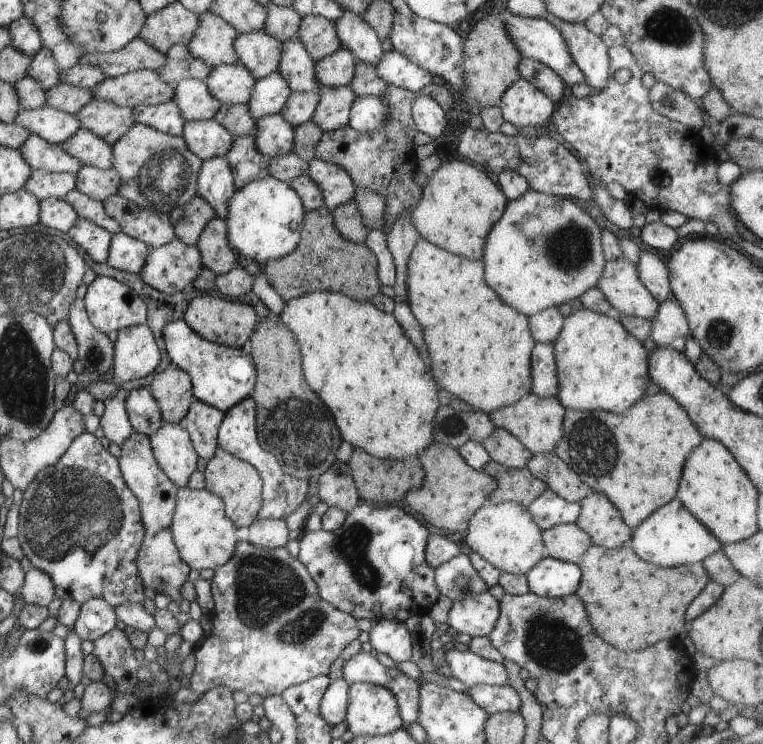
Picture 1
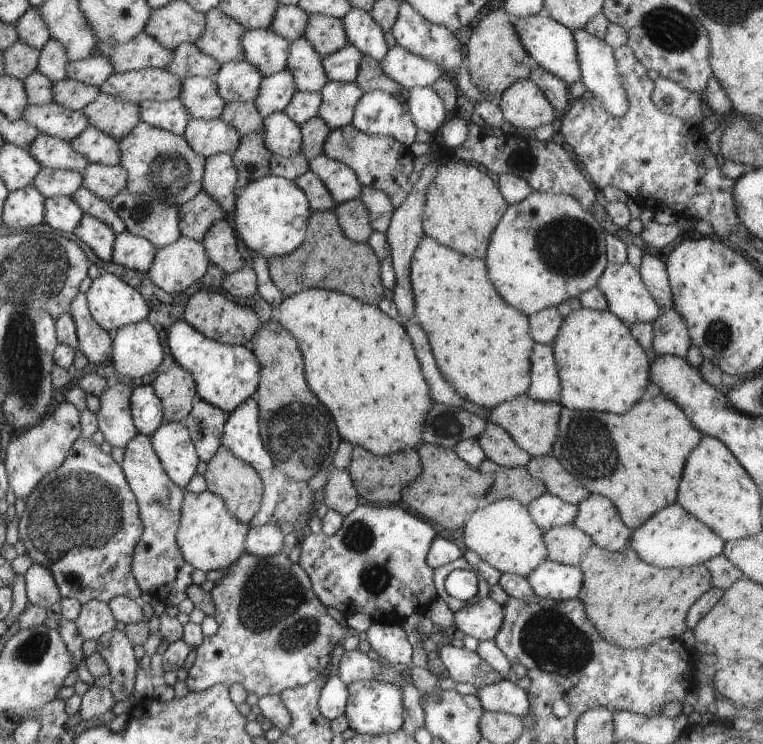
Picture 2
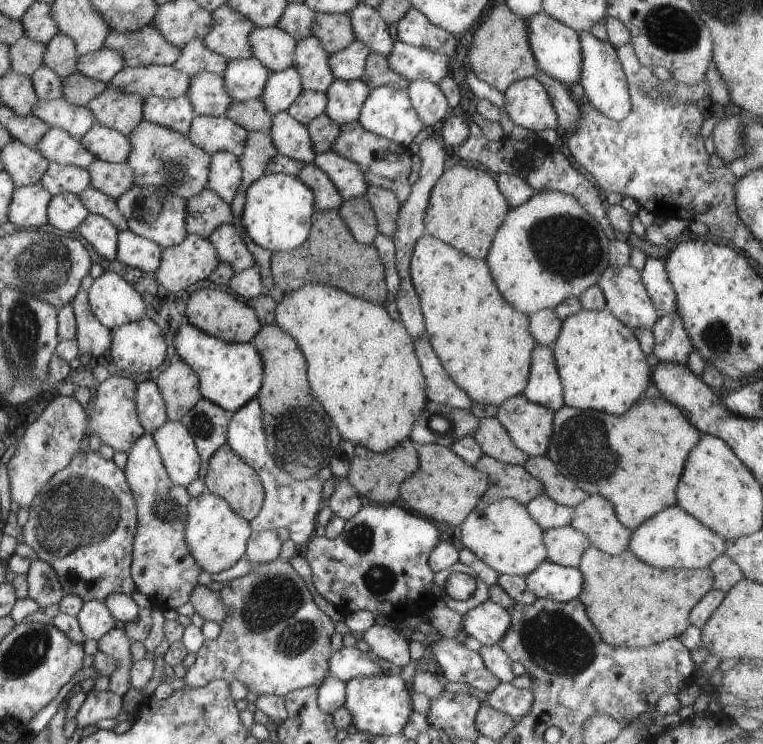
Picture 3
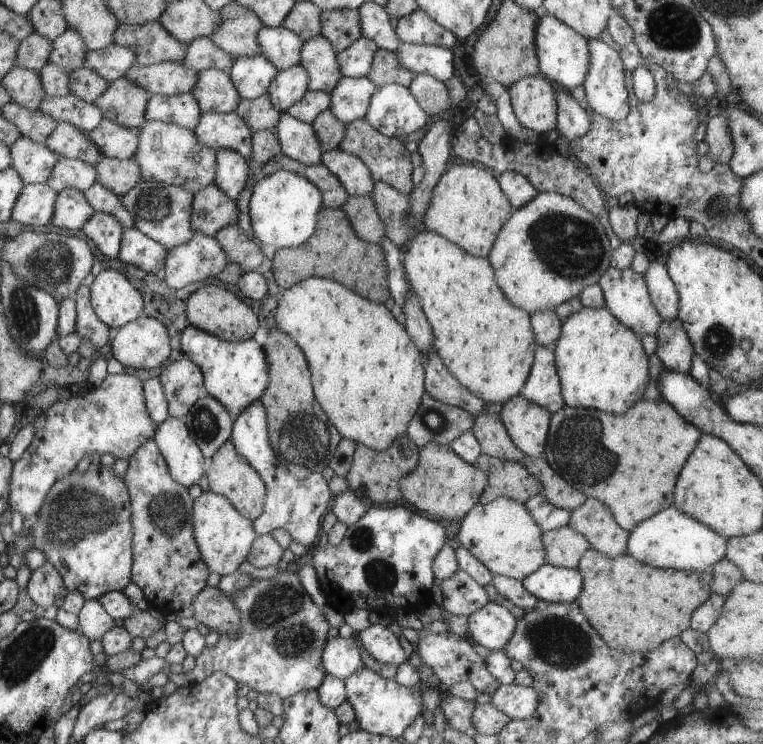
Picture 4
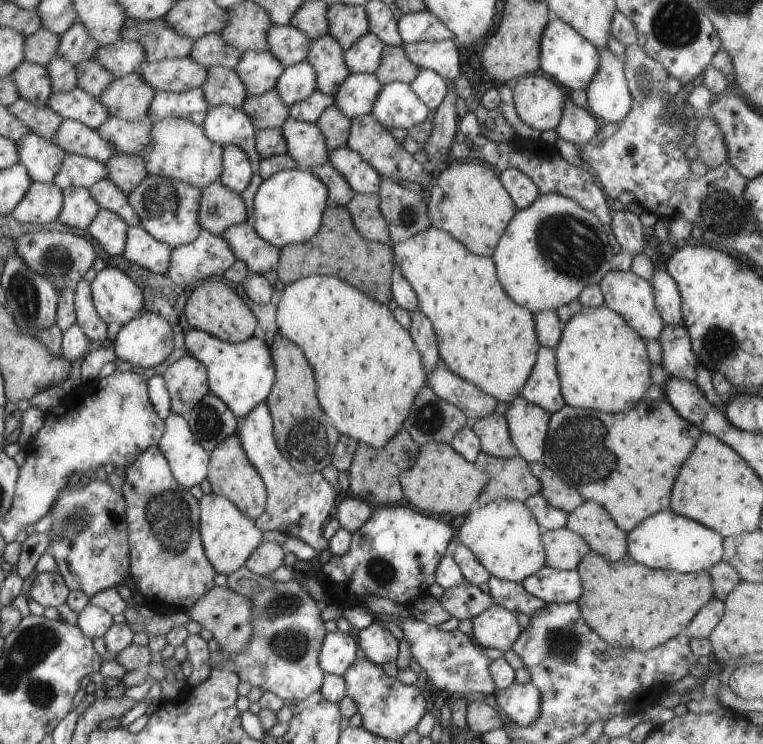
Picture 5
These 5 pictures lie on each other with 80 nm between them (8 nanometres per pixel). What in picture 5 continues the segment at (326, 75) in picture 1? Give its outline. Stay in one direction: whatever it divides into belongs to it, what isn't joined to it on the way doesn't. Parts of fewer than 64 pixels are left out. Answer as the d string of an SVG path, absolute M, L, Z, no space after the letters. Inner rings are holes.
M369 32L360 37L360 40L357 40L352 48L344 51L344 62L351 73L374 74L379 67L384 47L385 44Z

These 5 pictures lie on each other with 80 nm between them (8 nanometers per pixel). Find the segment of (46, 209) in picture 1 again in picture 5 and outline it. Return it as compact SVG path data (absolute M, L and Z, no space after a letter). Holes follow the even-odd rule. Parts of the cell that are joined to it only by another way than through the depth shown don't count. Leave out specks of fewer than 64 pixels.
M68 187L62 191L63 205L57 222L72 226L72 228L86 228L101 209L99 204L90 196L90 191L84 187Z

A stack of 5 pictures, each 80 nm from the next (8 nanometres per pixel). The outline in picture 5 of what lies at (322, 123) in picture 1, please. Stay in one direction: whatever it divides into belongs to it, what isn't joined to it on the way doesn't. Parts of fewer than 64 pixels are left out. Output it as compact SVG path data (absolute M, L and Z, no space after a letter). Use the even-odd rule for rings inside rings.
M352 73L337 88L335 105L349 119L367 115L375 106L383 84L370 73Z

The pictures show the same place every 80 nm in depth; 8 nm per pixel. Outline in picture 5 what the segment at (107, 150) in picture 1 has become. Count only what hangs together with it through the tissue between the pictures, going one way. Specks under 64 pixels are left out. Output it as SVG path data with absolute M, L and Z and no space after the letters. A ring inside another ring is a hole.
M109 116L97 133L109 142L116 153L141 155L151 135L152 120L147 116L142 122L132 122Z

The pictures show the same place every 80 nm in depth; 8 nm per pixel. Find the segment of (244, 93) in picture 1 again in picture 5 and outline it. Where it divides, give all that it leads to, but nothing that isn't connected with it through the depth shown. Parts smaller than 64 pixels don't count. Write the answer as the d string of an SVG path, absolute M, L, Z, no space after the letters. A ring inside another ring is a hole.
M246 51L234 68L247 88L247 94L256 97L274 89L284 69L270 51Z

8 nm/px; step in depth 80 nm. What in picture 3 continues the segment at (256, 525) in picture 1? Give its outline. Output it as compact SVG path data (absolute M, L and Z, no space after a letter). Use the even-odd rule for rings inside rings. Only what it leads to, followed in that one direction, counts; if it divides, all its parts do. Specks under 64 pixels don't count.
M274 529L252 531L250 538L248 538L244 558L252 564L272 562L280 556L282 544L283 542L280 541L278 533Z

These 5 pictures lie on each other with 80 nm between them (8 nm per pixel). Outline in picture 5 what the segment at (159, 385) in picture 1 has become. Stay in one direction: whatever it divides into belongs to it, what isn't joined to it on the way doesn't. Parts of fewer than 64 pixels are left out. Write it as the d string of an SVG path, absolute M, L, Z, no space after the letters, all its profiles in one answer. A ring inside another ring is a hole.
M190 354L171 364L161 377L169 390L172 413L177 415L185 417L209 393L206 367Z

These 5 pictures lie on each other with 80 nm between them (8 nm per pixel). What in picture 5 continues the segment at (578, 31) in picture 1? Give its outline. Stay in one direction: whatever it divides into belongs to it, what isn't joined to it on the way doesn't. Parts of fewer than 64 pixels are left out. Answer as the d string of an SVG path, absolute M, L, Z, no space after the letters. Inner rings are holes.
M609 47L598 48L599 65L596 74L585 88L587 94L587 110L599 120L606 123L619 123L630 112L632 95L625 75L625 63L612 52Z

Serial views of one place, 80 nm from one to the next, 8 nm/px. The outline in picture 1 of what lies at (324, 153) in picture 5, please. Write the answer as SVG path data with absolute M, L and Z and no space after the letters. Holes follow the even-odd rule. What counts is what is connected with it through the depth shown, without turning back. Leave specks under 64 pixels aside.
M280 113L262 117L256 123L256 148L270 158L293 152L294 127Z

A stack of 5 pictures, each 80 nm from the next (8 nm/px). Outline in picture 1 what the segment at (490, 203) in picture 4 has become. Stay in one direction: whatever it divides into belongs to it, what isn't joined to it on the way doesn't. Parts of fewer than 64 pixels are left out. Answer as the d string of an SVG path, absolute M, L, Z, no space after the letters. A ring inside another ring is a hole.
M465 159L442 163L423 186L423 193L412 214L412 224L419 236L438 248L470 260L481 260L485 238L500 220L508 204L501 188L485 170Z

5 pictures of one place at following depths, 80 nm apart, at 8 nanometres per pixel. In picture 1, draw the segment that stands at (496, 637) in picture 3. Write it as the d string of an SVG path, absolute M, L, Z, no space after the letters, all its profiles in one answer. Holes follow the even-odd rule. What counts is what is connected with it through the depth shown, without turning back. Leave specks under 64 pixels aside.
M488 589L479 593L466 593L453 600L447 623L454 634L487 637L499 617L499 600Z

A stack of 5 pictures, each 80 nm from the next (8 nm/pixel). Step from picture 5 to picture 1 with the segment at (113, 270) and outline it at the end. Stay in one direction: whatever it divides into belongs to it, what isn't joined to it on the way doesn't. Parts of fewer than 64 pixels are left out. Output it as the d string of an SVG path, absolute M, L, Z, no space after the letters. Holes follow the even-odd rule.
M97 276L88 286L83 299L85 310L92 326L100 332L118 332L136 325L147 324L147 307L140 295L137 295L128 285L122 284L110 277Z

